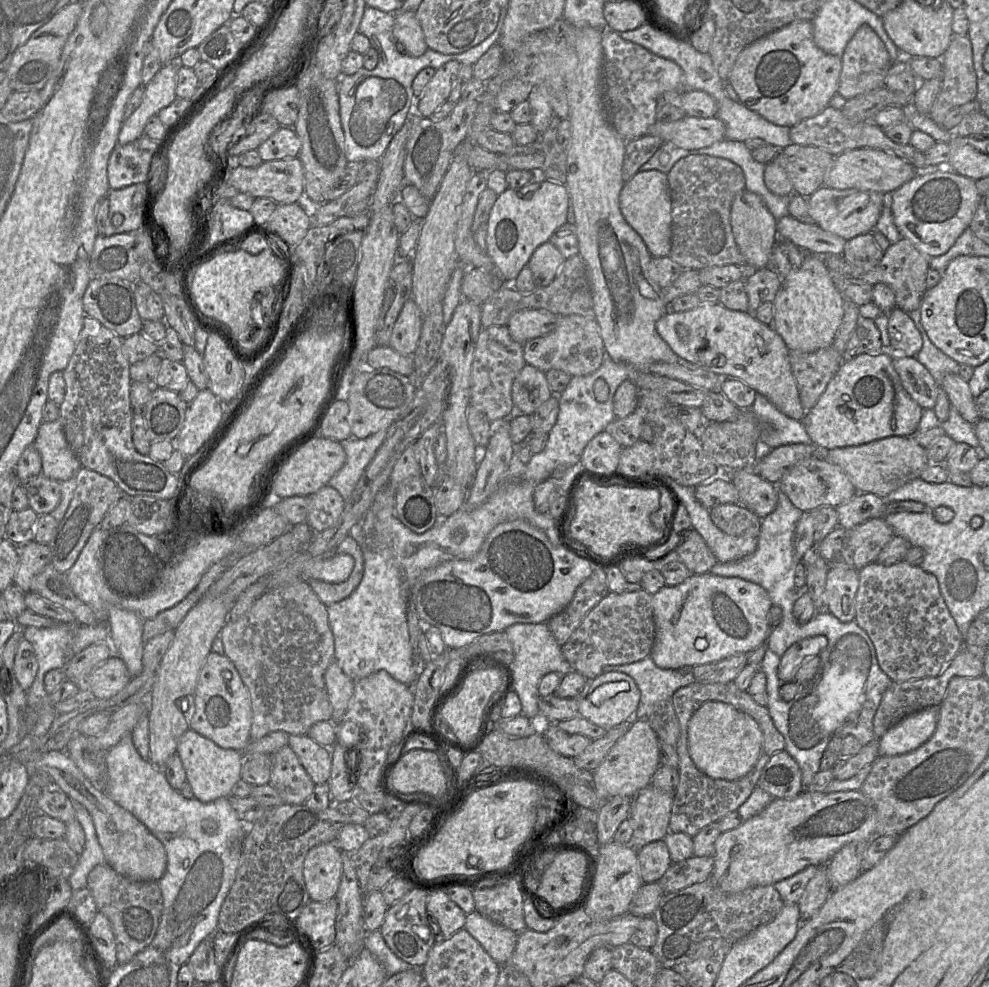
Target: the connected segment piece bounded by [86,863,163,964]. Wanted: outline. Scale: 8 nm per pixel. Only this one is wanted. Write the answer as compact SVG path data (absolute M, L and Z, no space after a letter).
M107 863L95 866L87 877L87 887L97 906L111 923L118 964L126 964L153 941L162 915L163 898L157 881L134 881L118 874Z

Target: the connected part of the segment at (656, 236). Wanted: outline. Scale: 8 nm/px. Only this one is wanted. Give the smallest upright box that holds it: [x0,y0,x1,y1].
[620,171,671,257]

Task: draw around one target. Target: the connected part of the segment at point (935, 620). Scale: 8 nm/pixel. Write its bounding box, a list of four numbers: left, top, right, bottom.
[854,561,964,682]

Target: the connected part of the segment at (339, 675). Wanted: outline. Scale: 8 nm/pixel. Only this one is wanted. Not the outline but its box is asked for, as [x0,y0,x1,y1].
[324,660,354,724]

